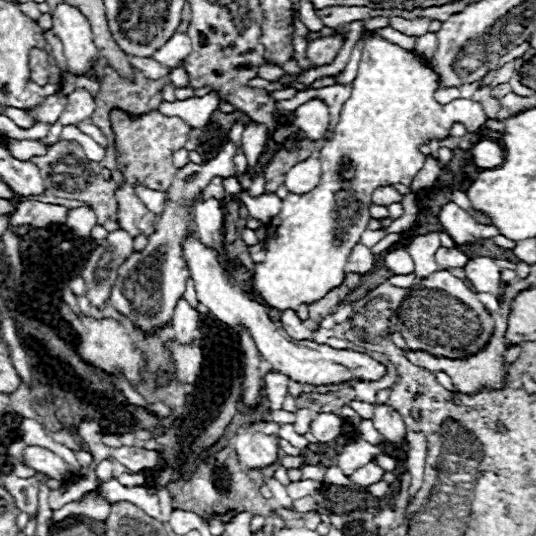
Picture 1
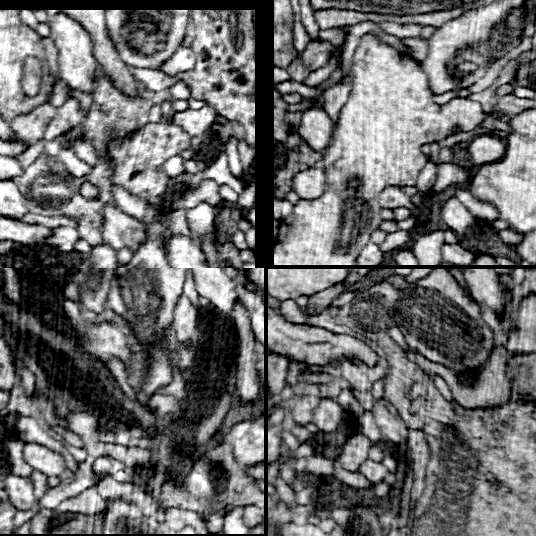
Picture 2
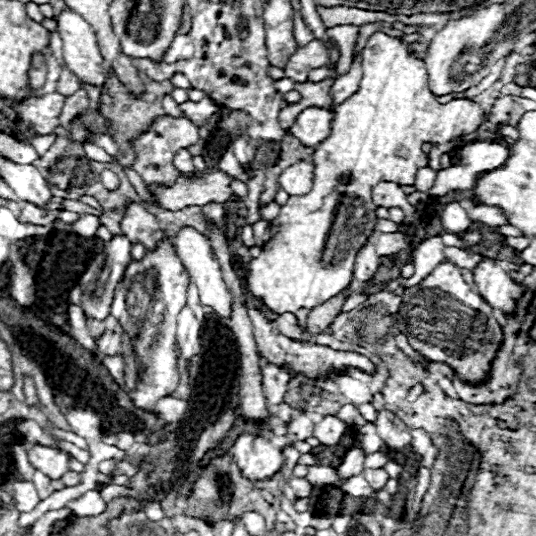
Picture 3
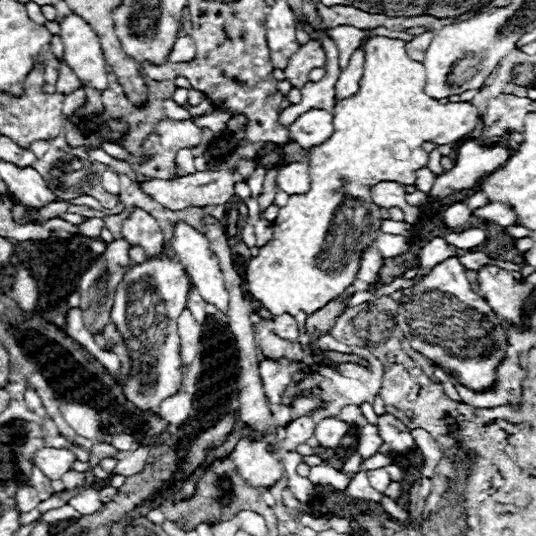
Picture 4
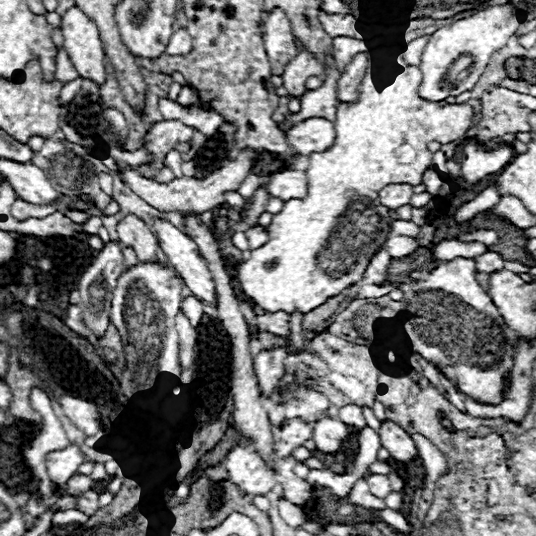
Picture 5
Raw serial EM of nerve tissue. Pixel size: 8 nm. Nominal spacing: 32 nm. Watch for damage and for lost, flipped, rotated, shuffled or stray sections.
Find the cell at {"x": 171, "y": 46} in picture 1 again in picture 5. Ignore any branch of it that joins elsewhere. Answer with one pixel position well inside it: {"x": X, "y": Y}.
{"x": 181, "y": 44}

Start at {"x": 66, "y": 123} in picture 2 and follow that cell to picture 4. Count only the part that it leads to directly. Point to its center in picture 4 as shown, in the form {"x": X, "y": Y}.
{"x": 75, "y": 101}

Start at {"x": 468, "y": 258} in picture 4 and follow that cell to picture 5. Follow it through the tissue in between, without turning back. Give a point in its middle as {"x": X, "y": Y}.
{"x": 489, "y": 263}

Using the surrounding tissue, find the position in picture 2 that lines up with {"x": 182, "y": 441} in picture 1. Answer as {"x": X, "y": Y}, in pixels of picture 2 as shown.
{"x": 178, "y": 436}

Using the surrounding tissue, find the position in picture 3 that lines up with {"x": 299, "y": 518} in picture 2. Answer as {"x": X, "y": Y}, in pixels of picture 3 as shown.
{"x": 297, "y": 525}

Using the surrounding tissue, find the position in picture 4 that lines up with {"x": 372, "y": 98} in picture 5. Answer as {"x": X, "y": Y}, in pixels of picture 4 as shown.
{"x": 371, "y": 92}

